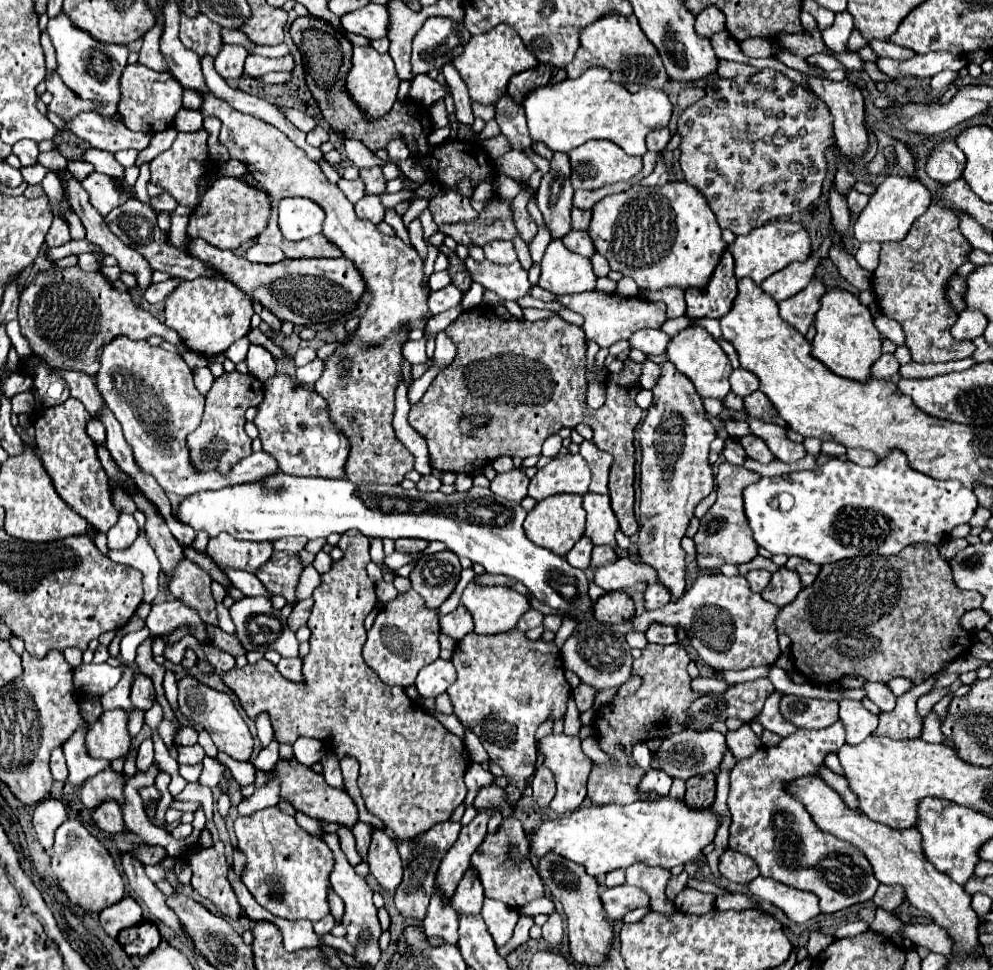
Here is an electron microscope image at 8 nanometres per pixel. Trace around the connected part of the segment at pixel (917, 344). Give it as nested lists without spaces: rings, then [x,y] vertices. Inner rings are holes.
[[[932,203],[926,213],[914,221],[902,241],[882,245],[880,265],[872,277],[872,291],[876,293],[882,315],[902,325],[912,361],[946,363],[974,353],[976,345],[972,341],[956,341],[950,335],[958,313],[944,295],[950,277],[968,261],[970,251],[972,245],[960,233],[960,219],[938,203]]]

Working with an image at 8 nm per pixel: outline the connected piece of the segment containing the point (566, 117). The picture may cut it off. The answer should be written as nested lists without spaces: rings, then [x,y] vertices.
[[[598,67],[586,69],[576,79],[564,79],[530,91],[522,107],[532,141],[544,143],[558,153],[568,153],[590,139],[612,141],[614,131],[612,143],[622,147],[628,155],[644,155],[648,151],[646,135],[652,129],[666,127],[672,115],[672,103],[664,91],[640,89],[638,93],[628,93],[622,85],[610,81],[610,71]]]

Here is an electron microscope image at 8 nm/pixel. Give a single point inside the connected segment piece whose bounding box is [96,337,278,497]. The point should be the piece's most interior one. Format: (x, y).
(151, 392)

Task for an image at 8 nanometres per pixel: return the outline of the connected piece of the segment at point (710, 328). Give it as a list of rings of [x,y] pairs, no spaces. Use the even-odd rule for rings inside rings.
[[[708,318],[697,319],[694,322],[694,325],[692,326],[696,325],[700,325],[706,328],[706,330],[713,336],[713,338],[716,341],[719,341],[719,339],[722,337],[720,323],[719,320],[717,319],[708,319]]]

